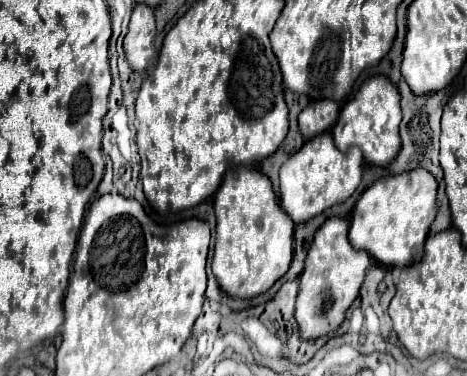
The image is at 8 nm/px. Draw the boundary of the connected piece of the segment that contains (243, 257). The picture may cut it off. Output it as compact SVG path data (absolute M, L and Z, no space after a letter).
M229 167L215 193L217 237L211 269L219 287L231 295L249 299L265 293L283 277L293 259L295 223L279 207L271 181L257 169Z

